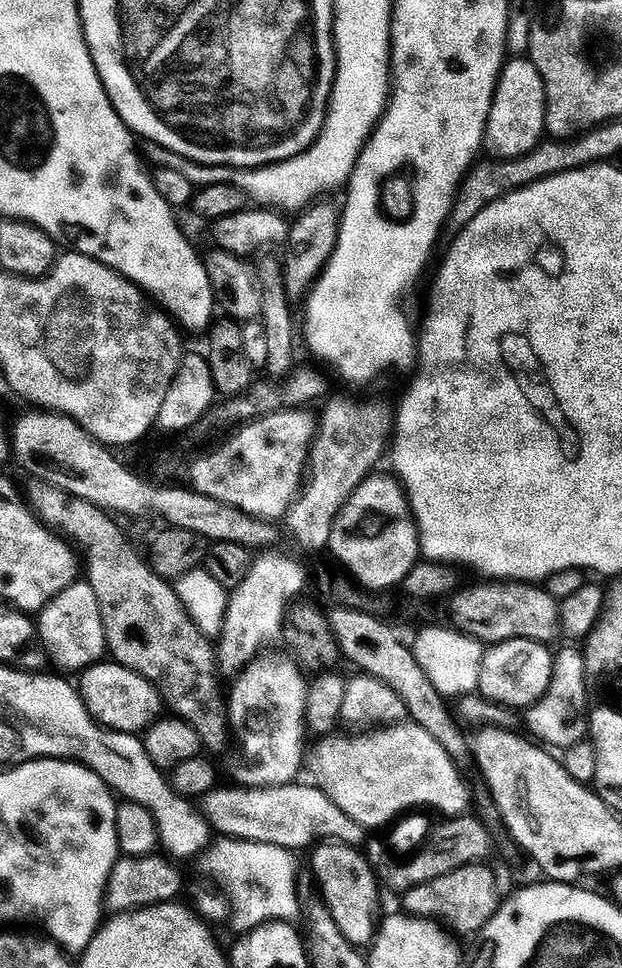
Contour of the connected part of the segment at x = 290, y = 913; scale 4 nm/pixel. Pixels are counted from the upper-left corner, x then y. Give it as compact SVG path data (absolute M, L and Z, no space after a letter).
M220 838L209 843L198 863L213 880L211 883L230 901L237 933L243 934L269 922L296 922L299 916L301 919L302 904L300 908L295 858L289 849L282 846Z

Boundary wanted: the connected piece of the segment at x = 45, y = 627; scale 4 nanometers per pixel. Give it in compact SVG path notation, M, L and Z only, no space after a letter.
M77 582L70 585L69 588L67 588L66 590L62 590L62 594L58 594L57 596L55 596L55 598L41 610L41 612L38 614L38 640L46 653L47 659L51 661L51 663L53 660L53 662L61 668L57 669L59 669L59 671L64 674L72 674L68 672L76 672L75 674L83 673L85 668L89 668L89 666L91 666L92 664L99 664L105 659L106 653L108 651L108 643L106 642L106 630L102 626L102 610L98 606L98 598L94 594L94 590L88 583Z

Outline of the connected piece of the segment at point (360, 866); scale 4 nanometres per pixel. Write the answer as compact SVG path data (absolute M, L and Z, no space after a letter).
M322 842L311 851L310 866L320 888L322 902L330 910L343 937L352 945L364 948L372 944L377 931L380 890L373 865L365 853L358 851L357 847L341 842Z

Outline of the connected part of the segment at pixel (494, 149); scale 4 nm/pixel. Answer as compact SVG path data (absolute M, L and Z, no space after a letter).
M509 59L496 84L496 97L492 100L488 125L484 131L487 155L498 160L513 160L534 151L546 132L547 103L544 83L531 59Z

